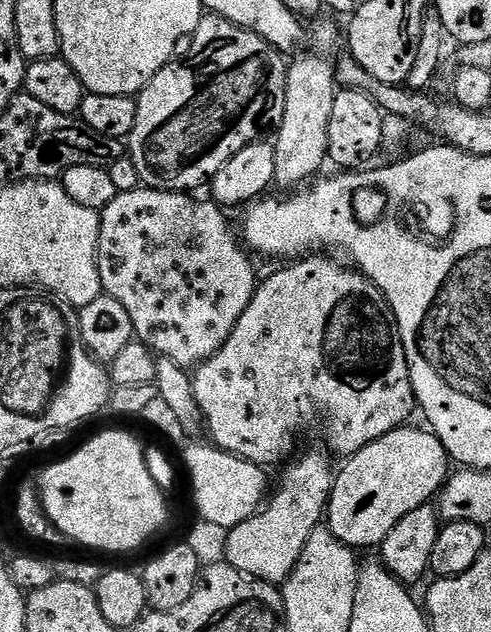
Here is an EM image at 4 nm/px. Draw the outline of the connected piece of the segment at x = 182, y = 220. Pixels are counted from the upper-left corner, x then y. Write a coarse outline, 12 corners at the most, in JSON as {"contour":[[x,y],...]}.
{"contour":[[139,187],[100,211],[103,294],[197,367],[260,277],[225,212]]}

